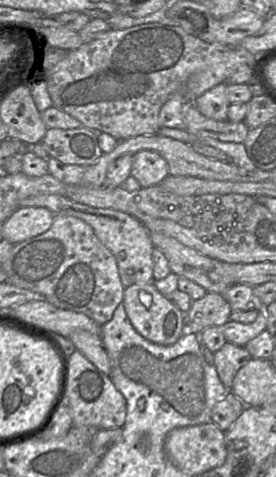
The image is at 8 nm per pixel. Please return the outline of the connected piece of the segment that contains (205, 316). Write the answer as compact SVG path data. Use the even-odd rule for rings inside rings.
M207 292L202 298L194 300L187 316L187 330L193 333L201 333L207 327L223 326L230 320L232 309L227 300L220 293Z

